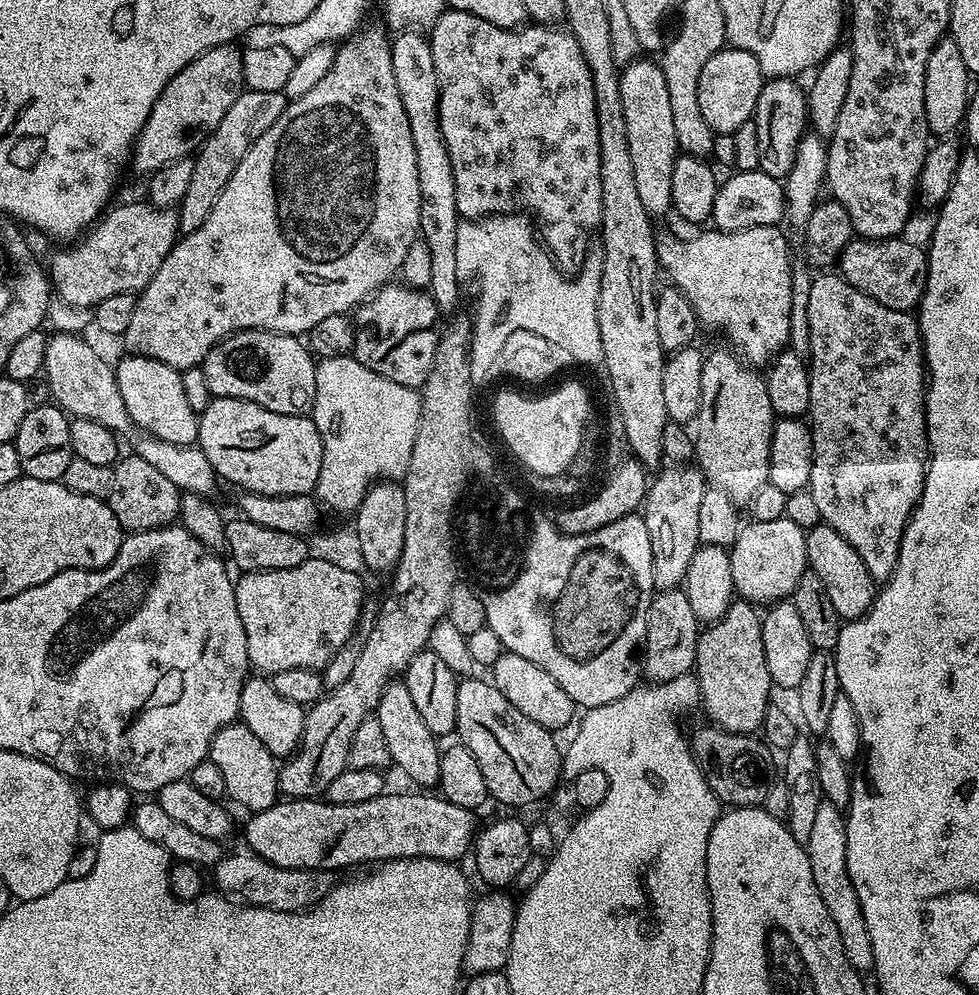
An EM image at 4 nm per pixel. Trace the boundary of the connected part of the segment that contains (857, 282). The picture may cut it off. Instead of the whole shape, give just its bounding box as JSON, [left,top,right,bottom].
[838,237,928,312]

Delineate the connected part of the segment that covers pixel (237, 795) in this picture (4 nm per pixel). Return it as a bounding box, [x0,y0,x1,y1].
[208,722,281,814]

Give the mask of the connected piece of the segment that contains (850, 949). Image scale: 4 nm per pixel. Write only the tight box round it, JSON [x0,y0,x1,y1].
[806,801,873,972]

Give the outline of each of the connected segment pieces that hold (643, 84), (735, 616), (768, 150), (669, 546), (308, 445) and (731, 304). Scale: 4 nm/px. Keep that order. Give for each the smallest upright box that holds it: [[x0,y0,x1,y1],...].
[[620,58,678,218],[694,602,774,734],[754,78,808,181],[642,466,706,590],[196,396,324,496],[656,224,794,366]]

